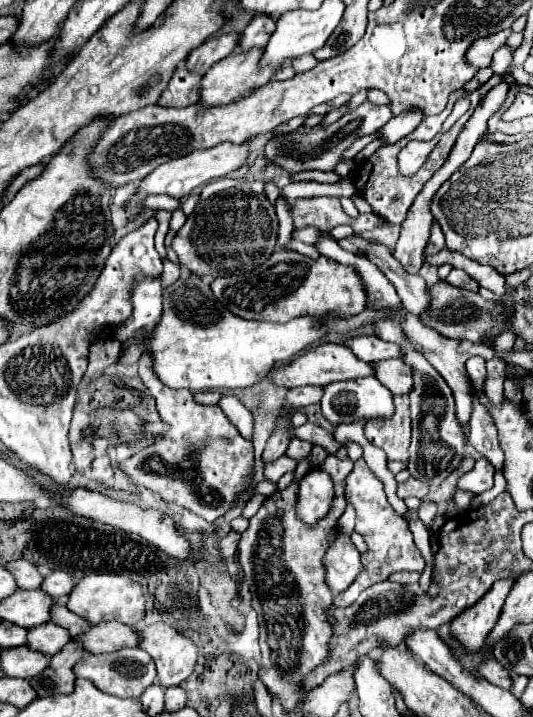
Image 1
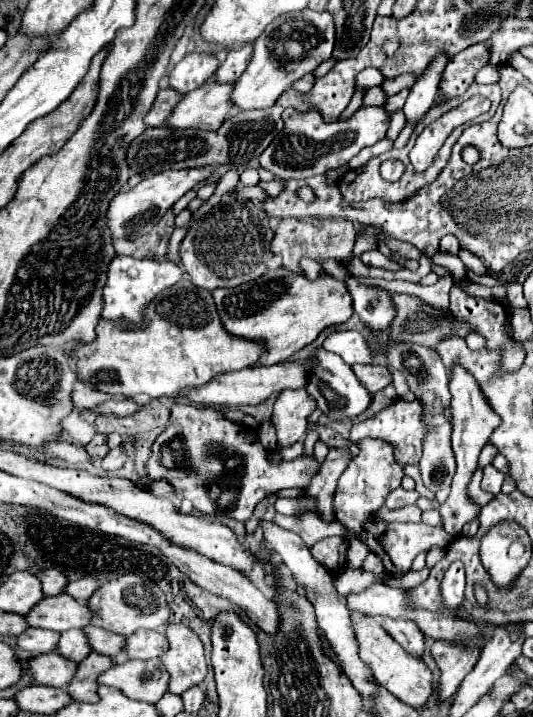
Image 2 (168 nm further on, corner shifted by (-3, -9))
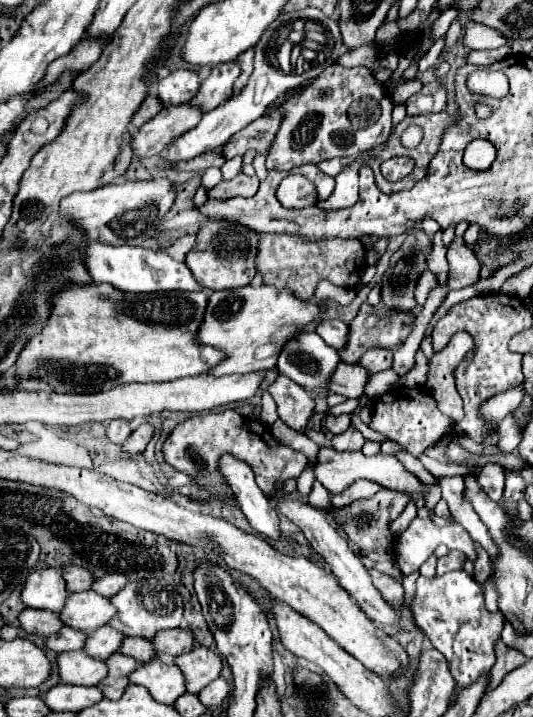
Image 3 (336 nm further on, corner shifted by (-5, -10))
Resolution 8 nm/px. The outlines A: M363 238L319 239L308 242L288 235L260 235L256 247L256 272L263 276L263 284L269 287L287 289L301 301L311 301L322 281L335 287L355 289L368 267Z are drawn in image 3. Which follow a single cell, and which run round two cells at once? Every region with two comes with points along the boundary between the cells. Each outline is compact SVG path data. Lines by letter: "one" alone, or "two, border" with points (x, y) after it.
A: one

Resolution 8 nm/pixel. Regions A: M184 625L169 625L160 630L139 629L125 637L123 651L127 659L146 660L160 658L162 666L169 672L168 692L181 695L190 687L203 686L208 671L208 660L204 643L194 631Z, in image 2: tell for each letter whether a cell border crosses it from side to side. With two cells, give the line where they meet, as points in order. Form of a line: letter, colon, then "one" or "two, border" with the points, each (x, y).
A: two, border (164, 628), (165, 641), (168, 646), (160, 657)

